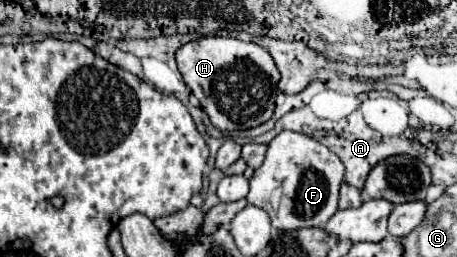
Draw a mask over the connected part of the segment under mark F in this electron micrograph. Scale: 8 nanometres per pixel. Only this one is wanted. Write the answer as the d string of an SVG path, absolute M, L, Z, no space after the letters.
M281 131L267 147L267 157L259 169L255 169L253 177L249 179L249 195L247 201L249 205L255 205L263 209L271 217L271 225L281 231L297 231L303 227L323 227L333 213L337 211L337 195L339 187L343 183L345 167L341 159L329 151L325 145L319 141L297 133L297 131Z

